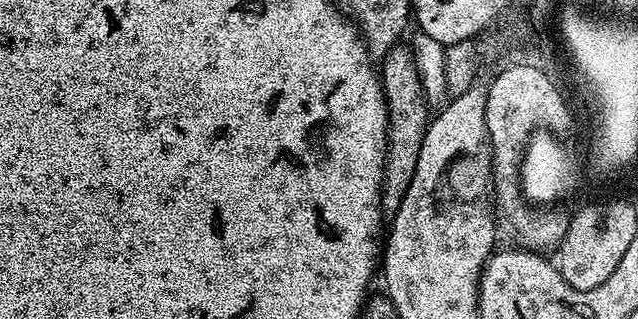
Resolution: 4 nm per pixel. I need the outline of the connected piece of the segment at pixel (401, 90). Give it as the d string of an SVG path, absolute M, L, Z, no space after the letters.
M409 45L393 46L388 48L386 54L381 55L380 77L386 97L386 168L382 181L382 209L392 216L400 208L408 192L408 184L412 184L416 160L420 160L420 144L424 144L426 129L430 126L432 106L422 87L417 57Z

